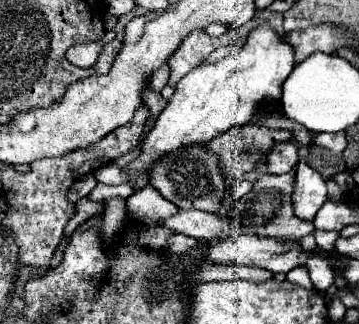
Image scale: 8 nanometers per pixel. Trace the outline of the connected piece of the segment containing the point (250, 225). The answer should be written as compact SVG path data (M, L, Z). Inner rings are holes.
M290 170L280 176L270 174L268 178L264 178L264 176L258 178L252 186L252 192L248 192L244 198L236 200L236 204L230 208L228 218L232 222L238 222L242 232L246 232L246 234L254 234L258 238L264 238L264 236L276 238L280 242L288 242L288 240L300 242L306 234L314 232L314 226L312 226L312 222L300 220L294 214L294 200L292 200L294 180L296 180L296 170Z

